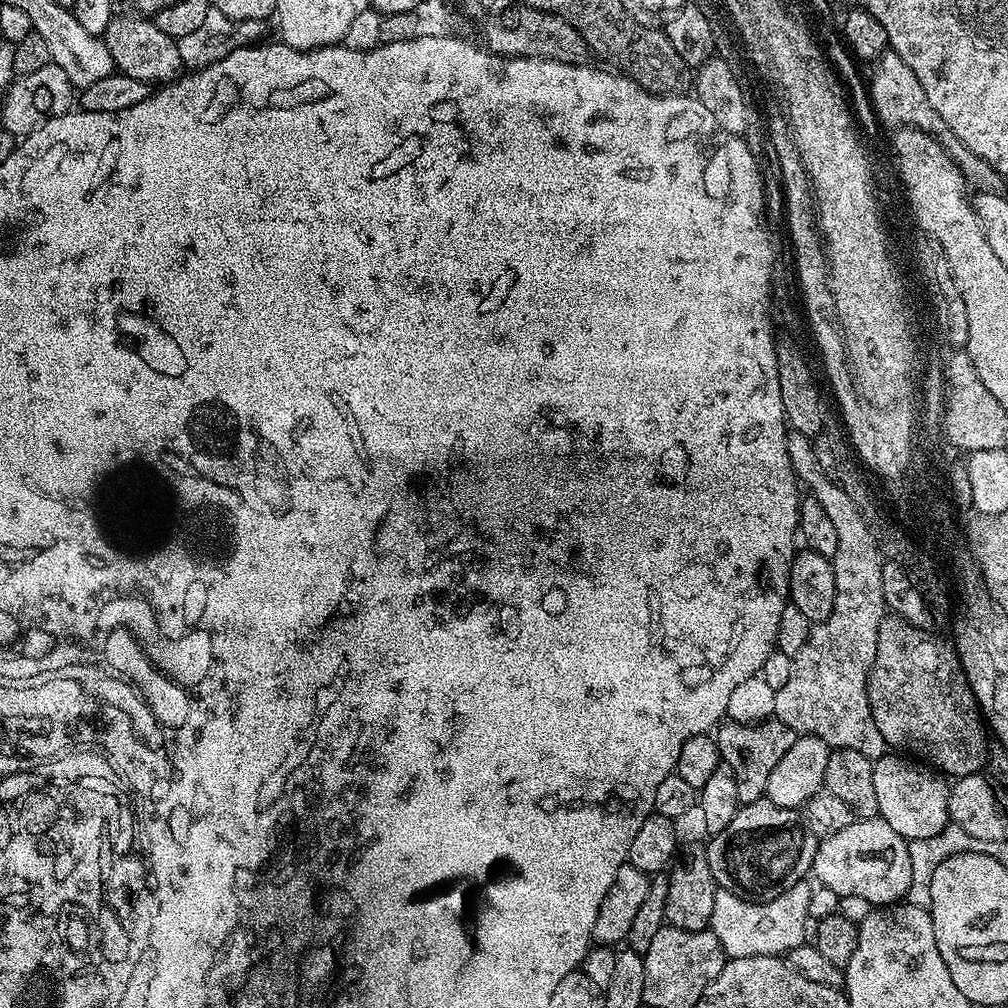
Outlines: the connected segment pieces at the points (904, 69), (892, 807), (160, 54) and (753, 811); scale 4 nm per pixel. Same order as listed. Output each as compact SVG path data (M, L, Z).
M891 50L885 52L879 60L875 61L873 68L876 69L872 72L870 99L876 119L885 129L921 128L924 132L932 133L944 145L944 149L948 151L952 161L959 166L965 181L971 182L973 185L975 185L974 183L981 184L979 187L984 190L992 190L997 187L996 183L1002 180L1001 173L994 171L982 158L978 158L978 154L974 154L948 129L946 122L942 122L942 118L934 110L934 106L930 106L930 102L926 98L926 90L922 90L922 82L918 82L918 78L914 78L914 70L910 70L910 66L906 66L906 62L902 62L898 53Z
M887 756L882 762L873 761L873 787L878 801L879 817L908 841L932 838L950 822L946 788L938 778L932 778L922 768L906 766L906 762L892 760L891 756Z
M131 14L132 16L113 15L110 26L102 37L115 71L124 73L130 78L138 78L149 86L163 86L179 77L184 63L178 54L178 46L171 36L158 30L155 19Z
M767 798L740 807L727 832L715 833L709 840L712 841L706 845L706 851L710 874L714 874L717 885L724 890L733 888L744 899L757 902L778 898L778 894L790 890L790 886L801 883L812 871L818 843L817 837L804 827L801 813L797 809L774 806Z

